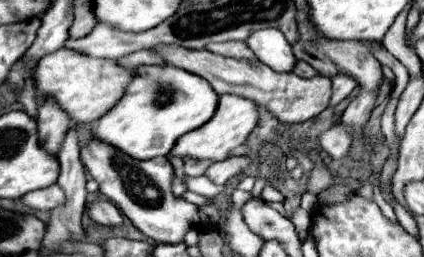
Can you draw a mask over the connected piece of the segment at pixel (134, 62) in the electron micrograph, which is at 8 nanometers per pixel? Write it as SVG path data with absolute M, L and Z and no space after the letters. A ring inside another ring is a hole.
M140 50L140 52L134 52L134 54L128 54L124 58L118 58L118 64L126 66L126 68L138 68L142 64L166 64L164 60L160 60L160 56L156 56L156 52L152 50Z

